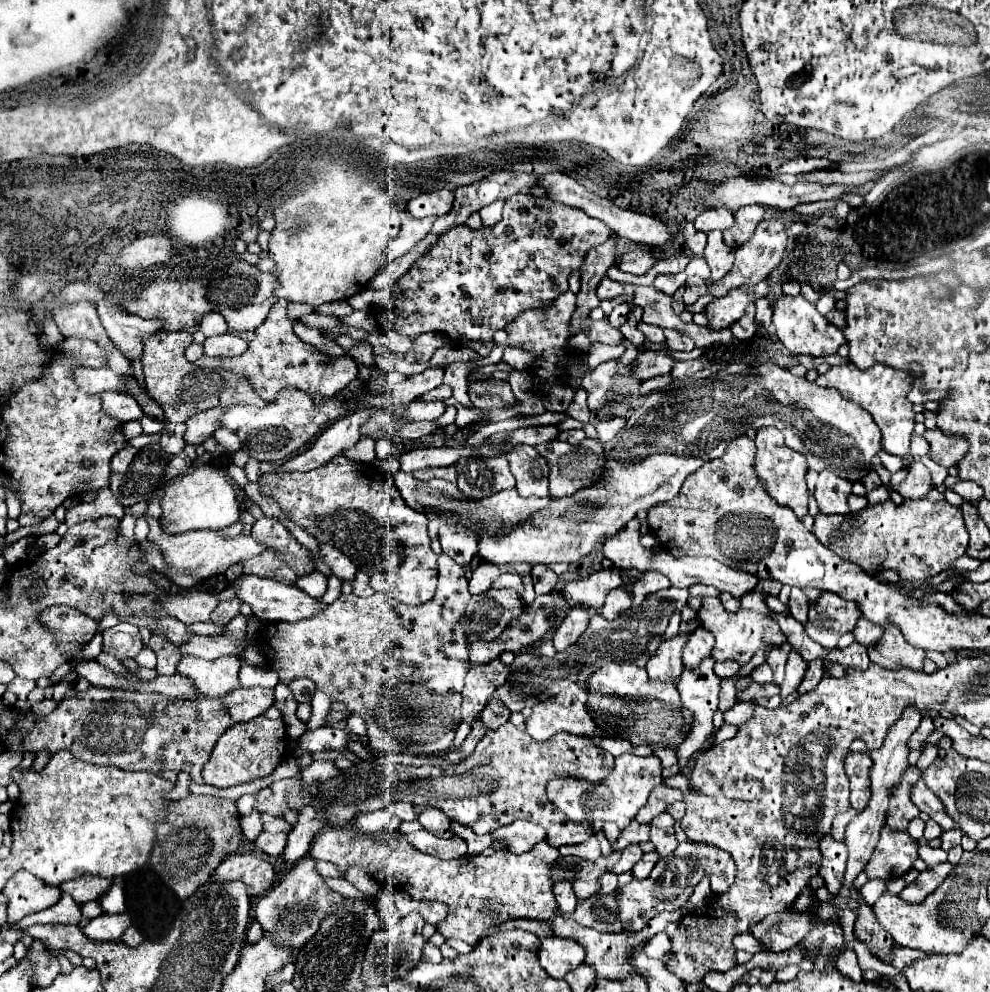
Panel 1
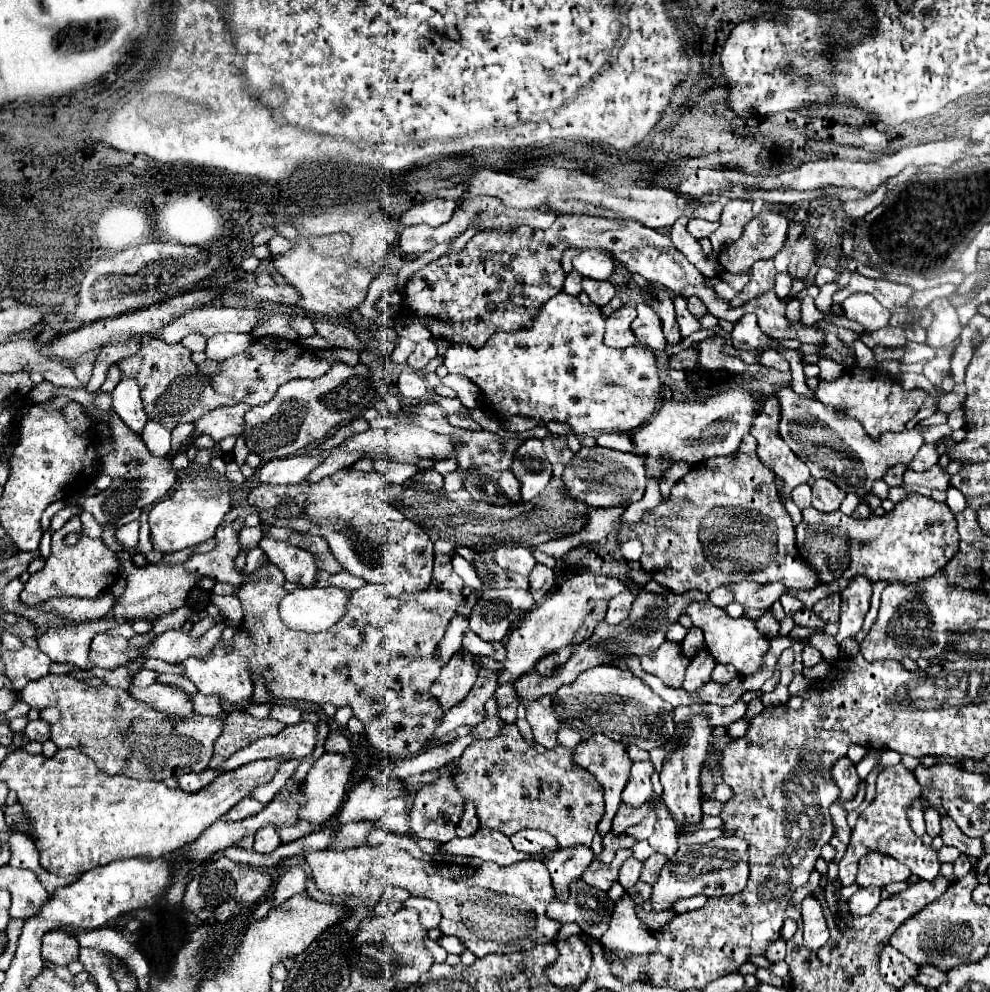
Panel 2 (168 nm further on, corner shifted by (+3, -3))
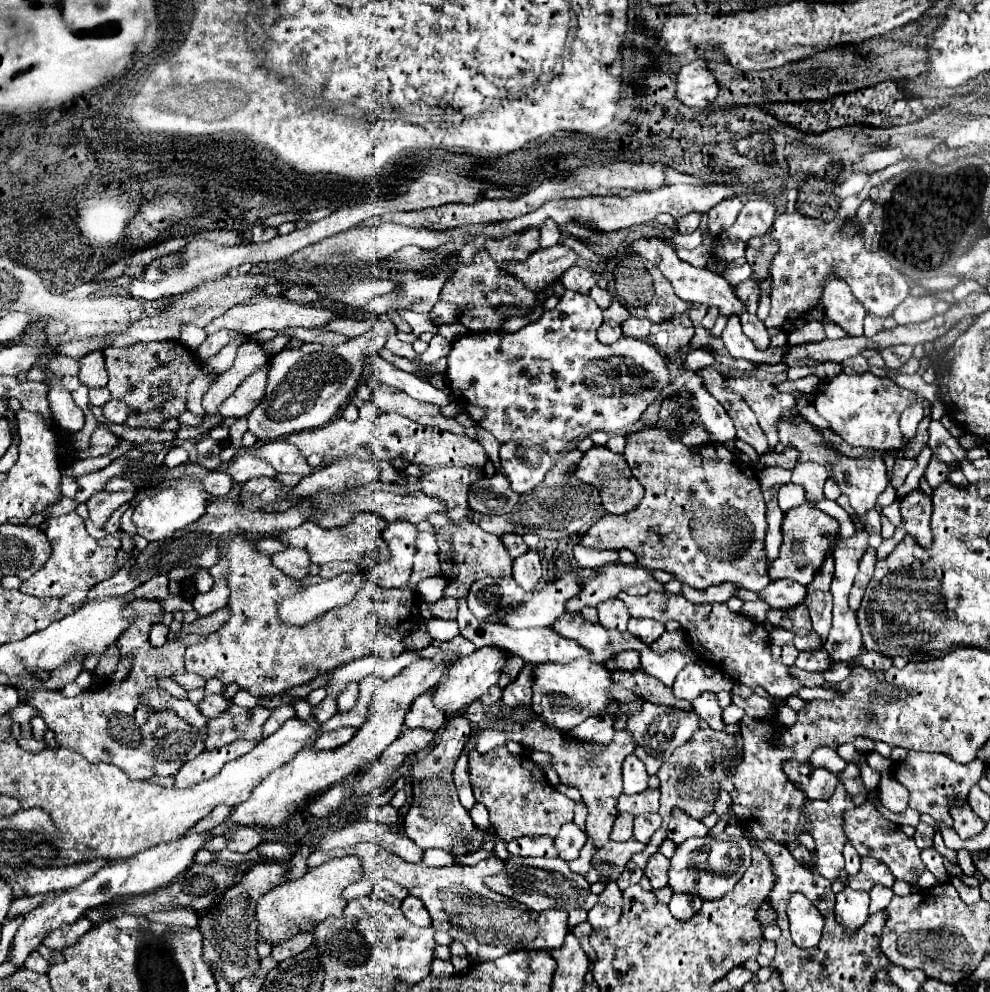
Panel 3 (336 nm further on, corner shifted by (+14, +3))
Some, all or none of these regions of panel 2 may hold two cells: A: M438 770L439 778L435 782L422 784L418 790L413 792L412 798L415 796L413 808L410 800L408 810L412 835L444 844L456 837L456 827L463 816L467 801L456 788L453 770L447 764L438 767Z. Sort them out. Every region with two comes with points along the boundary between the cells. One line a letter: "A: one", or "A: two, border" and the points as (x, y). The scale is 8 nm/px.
A: one

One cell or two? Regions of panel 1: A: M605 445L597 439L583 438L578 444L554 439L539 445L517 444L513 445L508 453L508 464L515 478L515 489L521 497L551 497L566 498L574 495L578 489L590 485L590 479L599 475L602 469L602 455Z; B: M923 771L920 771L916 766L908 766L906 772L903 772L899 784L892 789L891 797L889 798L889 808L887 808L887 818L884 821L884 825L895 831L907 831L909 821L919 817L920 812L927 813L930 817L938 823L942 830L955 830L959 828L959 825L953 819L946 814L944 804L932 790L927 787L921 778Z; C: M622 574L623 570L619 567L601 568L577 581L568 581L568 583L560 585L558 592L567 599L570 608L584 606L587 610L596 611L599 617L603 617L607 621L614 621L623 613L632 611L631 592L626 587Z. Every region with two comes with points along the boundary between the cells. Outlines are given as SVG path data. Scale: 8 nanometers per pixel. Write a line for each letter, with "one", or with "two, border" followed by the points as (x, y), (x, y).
A: two, border (535, 446), (535, 449), (546, 461), (548, 467), (548, 491), (550, 495)
B: two, border (920, 778), (915, 782), (909, 793), (913, 804), (920, 811)
C: two, border (624, 585), (613, 588), (604, 597), (603, 603), (596, 611)

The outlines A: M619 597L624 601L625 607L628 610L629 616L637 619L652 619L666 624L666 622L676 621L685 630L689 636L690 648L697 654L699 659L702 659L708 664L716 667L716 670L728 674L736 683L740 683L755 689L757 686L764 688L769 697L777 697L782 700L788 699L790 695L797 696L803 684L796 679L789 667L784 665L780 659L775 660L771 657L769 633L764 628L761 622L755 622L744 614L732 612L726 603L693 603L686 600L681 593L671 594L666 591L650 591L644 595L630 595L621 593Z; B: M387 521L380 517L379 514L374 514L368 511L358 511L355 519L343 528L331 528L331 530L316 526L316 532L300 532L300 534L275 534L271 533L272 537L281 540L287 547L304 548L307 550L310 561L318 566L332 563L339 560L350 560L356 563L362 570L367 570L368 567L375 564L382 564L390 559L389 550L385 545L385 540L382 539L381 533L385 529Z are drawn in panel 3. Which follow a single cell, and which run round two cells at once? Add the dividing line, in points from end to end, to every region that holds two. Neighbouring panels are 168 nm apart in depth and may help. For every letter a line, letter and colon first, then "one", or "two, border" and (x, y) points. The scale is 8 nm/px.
A: one
B: one

